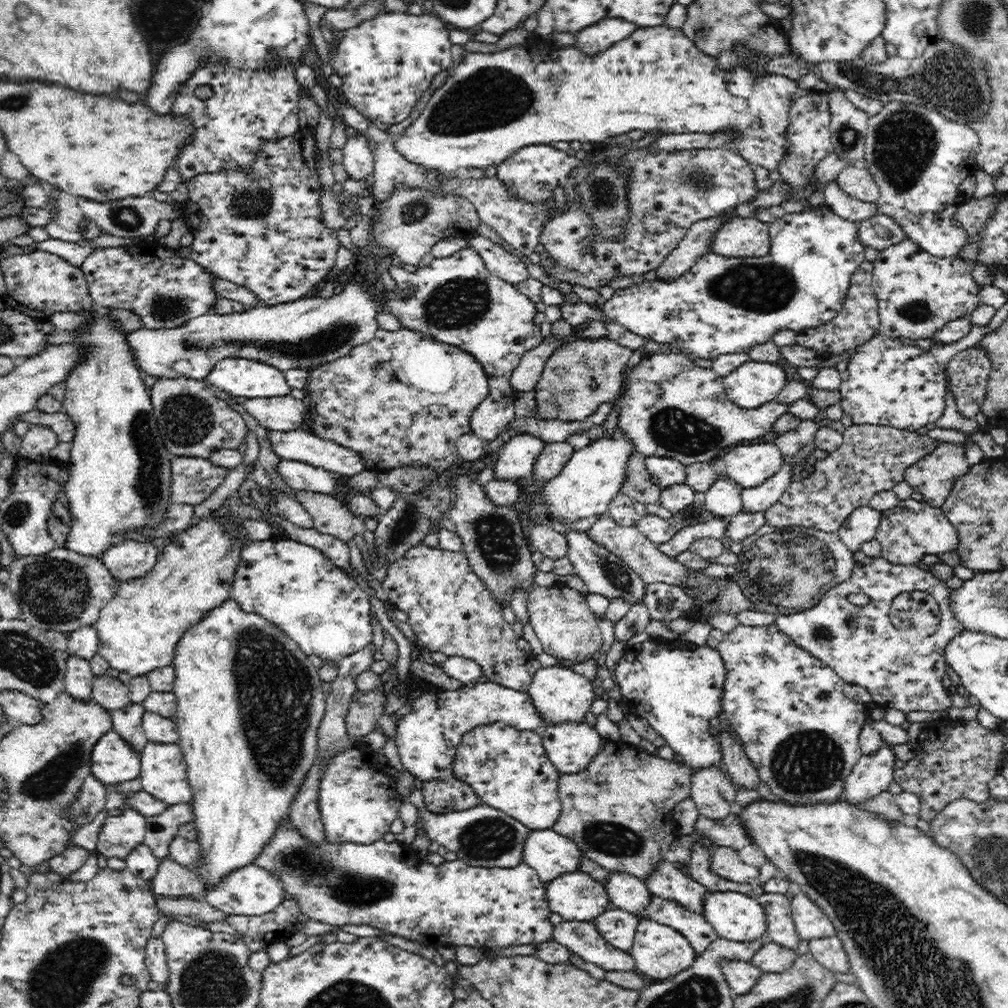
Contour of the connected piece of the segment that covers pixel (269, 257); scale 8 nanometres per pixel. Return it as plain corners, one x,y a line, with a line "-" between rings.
300,128
293,135
266,141
265,145
262,145
261,149
257,152
254,164
249,168
250,172
247,172
246,169
228,169
222,170
222,172
200,174
189,180
188,189
190,197
188,199
188,208
180,216
185,218
189,232
194,235
194,241
191,245
192,252
190,252
191,259
203,265
204,268
210,269
218,278
247,288
264,305
275,306
314,295
316,288
323,284
322,279
328,276
330,270
334,268
338,249
341,246
336,232
337,227
328,224
326,215
323,213
319,204
321,202
321,195
323,194
323,187
320,183
320,172
318,170
320,154
318,154
316,149
316,137
314,137
314,134
315,129

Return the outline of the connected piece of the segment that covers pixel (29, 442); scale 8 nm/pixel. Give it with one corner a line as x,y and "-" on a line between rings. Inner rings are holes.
32,425
22,437
19,456
33,461
48,460
48,455
56,448
59,440
52,429
44,425

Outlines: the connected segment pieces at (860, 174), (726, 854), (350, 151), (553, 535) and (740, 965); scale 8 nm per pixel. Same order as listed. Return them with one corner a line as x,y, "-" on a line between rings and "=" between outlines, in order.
849,164
840,172
836,182
846,194
861,202
875,204
879,200
879,187
867,167
857,168
=
716,846
710,851
710,871
714,871
714,873
720,875
720,877
724,877
735,883
747,883
750,878
758,878
759,868
753,865
748,865
740,860
737,850
724,846
=
363,132
351,135
347,138
343,152
342,164
349,180
364,180
373,174
373,150
368,143
369,137
=
526,525
526,534
530,546
542,552
548,558
566,557
569,551
569,545
565,535
548,528
548,525
537,527
536,525
=
726,959
721,962
721,971
734,996
750,992
763,973
758,965
752,964
752,961
726,961

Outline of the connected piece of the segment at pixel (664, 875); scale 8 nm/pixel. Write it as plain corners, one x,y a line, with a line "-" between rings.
667,858
644,881
653,895
676,901
703,916
704,897
708,893
706,888
683,873

